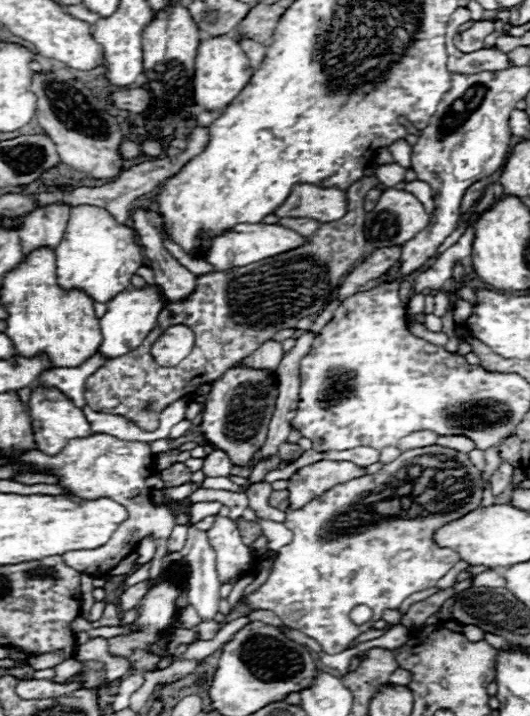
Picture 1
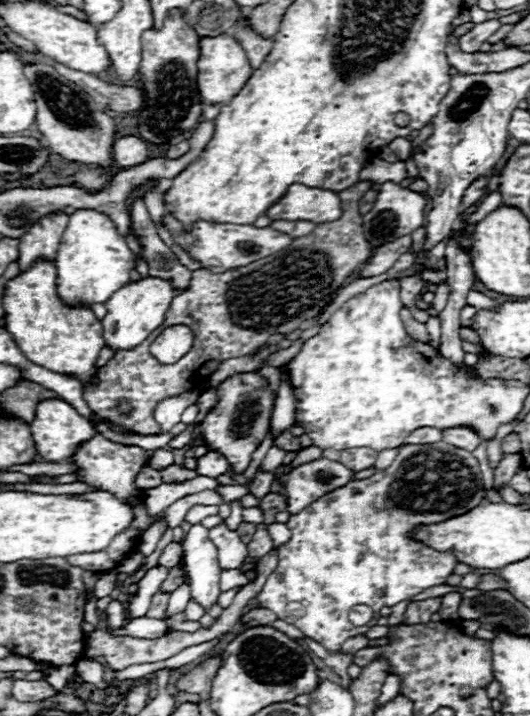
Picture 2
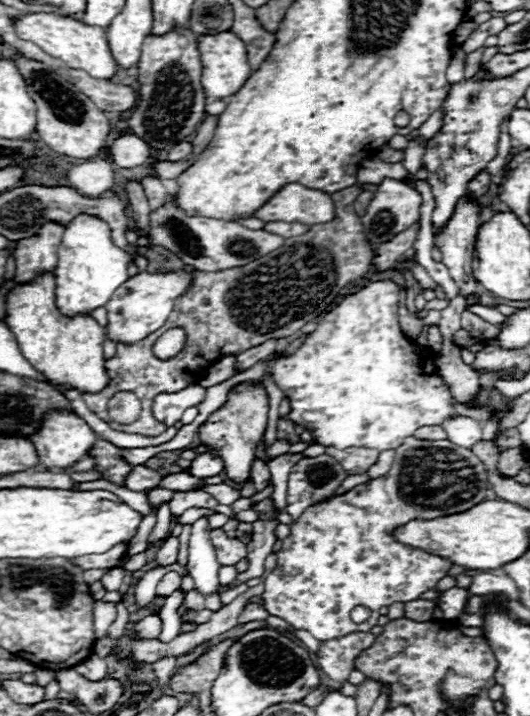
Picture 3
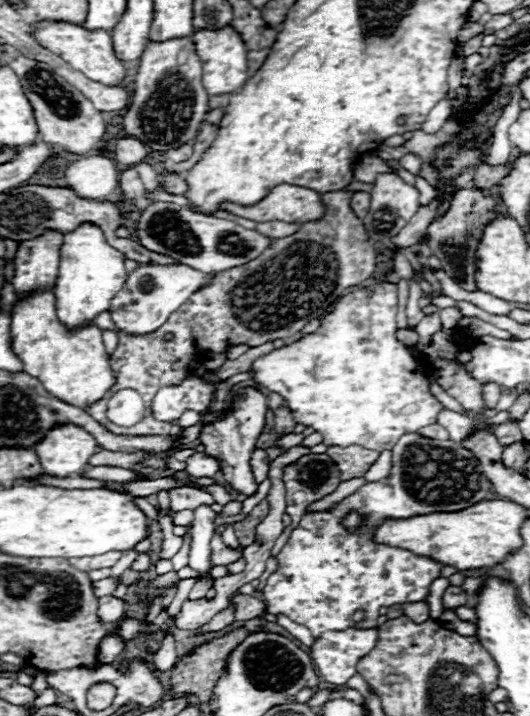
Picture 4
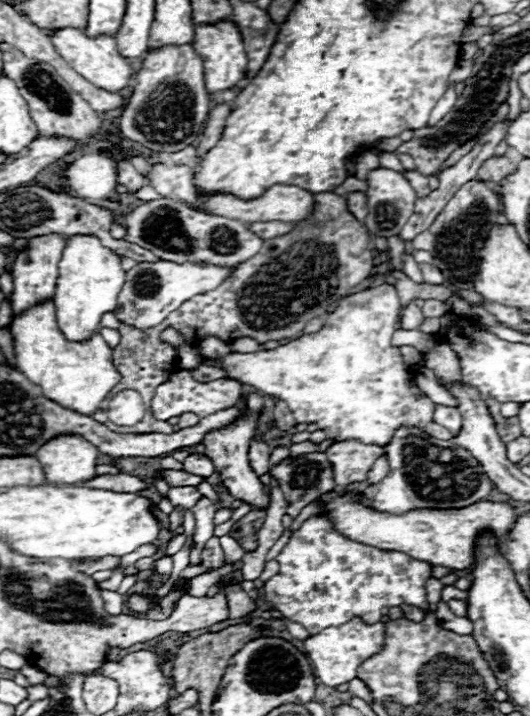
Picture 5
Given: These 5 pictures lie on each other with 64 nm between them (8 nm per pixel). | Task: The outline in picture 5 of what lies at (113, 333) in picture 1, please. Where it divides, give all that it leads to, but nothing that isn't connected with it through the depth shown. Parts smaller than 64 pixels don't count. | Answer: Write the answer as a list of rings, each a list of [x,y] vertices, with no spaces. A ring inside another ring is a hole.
[[[166,260],[158,262],[142,262],[126,272],[126,284],[118,294],[118,304],[114,308],[114,316],[138,330],[152,328],[166,320],[170,312],[174,312],[180,304],[190,300],[196,294],[214,290],[226,276],[230,276],[234,268],[214,268],[214,266],[196,266],[196,264],[174,264]]]

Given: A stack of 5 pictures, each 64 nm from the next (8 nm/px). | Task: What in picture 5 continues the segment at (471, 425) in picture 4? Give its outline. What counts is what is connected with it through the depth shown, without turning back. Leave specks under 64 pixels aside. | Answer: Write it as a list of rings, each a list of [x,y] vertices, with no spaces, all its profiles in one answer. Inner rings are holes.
[[[436,406],[434,412],[434,422],[448,428],[454,436],[458,436],[460,428],[462,428],[462,416],[458,412],[458,408],[448,408],[448,406]]]

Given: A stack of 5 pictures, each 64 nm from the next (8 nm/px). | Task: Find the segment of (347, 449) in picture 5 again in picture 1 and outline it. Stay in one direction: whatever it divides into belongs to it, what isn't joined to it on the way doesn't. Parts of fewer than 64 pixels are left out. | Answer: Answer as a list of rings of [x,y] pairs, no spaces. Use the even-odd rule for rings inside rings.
[[[360,446],[360,448],[352,448],[352,450],[330,450],[330,452],[324,452],[324,458],[348,460],[348,462],[354,462],[358,466],[370,466],[370,464],[378,462],[380,452],[374,448],[368,448],[368,446]]]

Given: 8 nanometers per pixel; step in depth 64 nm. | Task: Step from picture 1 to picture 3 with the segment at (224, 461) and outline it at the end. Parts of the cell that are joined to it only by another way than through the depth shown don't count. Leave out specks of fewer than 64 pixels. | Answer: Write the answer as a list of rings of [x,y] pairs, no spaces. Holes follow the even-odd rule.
[[[204,452],[192,460],[192,466],[188,470],[196,478],[212,478],[212,476],[218,476],[224,472],[224,462],[218,456]]]

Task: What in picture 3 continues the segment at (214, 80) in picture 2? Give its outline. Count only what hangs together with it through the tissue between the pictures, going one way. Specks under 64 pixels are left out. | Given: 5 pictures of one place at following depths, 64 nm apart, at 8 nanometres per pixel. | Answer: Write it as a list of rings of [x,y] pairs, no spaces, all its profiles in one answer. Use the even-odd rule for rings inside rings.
[[[220,32],[218,36],[198,36],[198,50],[200,50],[202,68],[204,68],[200,82],[206,98],[214,98],[214,100],[230,98],[244,86],[244,82],[252,74],[246,58],[246,46],[232,32]]]

